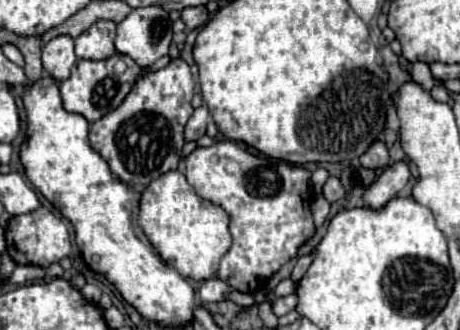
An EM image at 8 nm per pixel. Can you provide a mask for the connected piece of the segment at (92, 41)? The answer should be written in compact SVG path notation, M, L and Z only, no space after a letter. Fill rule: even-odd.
M99 20L93 26L89 26L85 32L81 32L75 38L77 58L107 60L109 56L113 56L117 52L113 44L113 30L115 30L115 22Z

